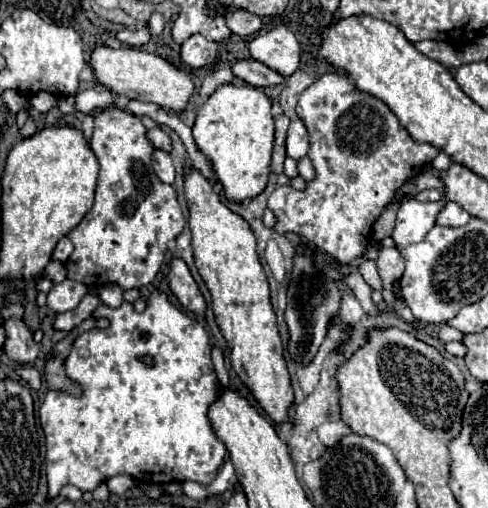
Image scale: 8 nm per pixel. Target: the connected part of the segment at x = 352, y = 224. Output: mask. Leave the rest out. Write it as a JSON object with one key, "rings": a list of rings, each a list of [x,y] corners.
{"rings":[[[337,73],[323,75],[301,93],[297,103],[297,117],[303,121],[309,133],[307,155],[313,161],[315,179],[307,181],[307,187],[303,191],[283,185],[269,195],[267,207],[277,217],[275,231],[293,231],[299,237],[317,245],[319,249],[331,253],[341,263],[355,261],[371,243],[371,227],[375,219],[385,211],[387,205],[395,201],[397,191],[411,177],[417,177],[437,157],[439,151],[429,143],[415,143],[383,101],[359,91],[349,77]]]}

